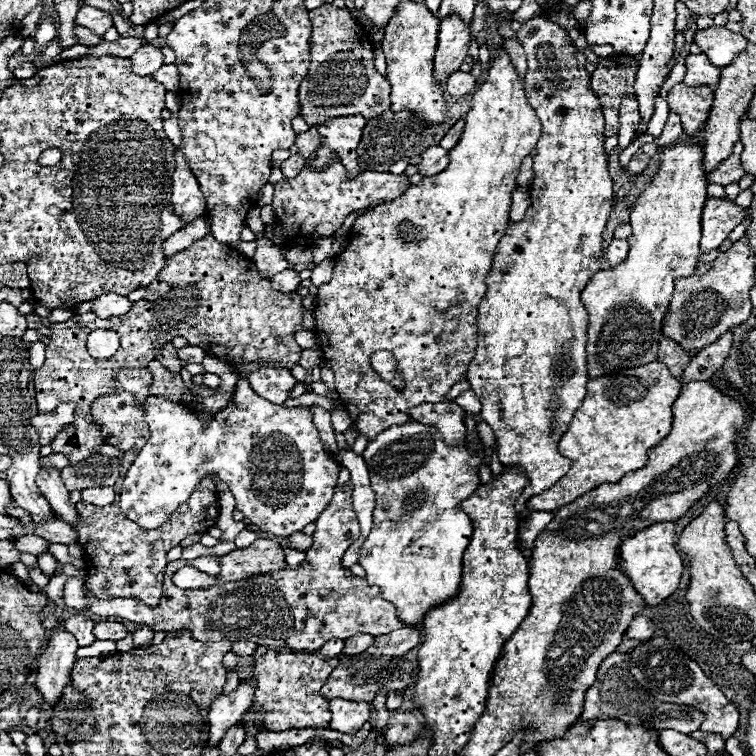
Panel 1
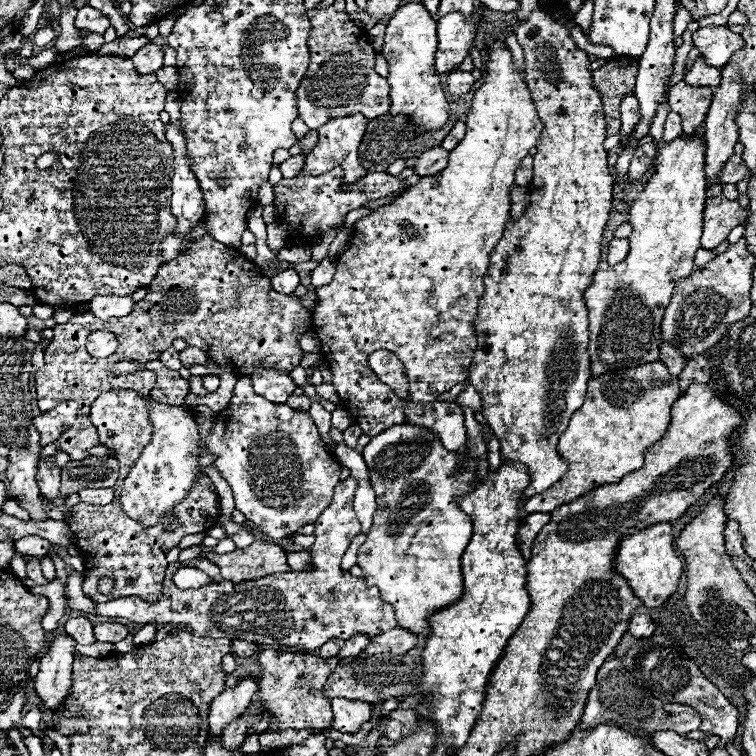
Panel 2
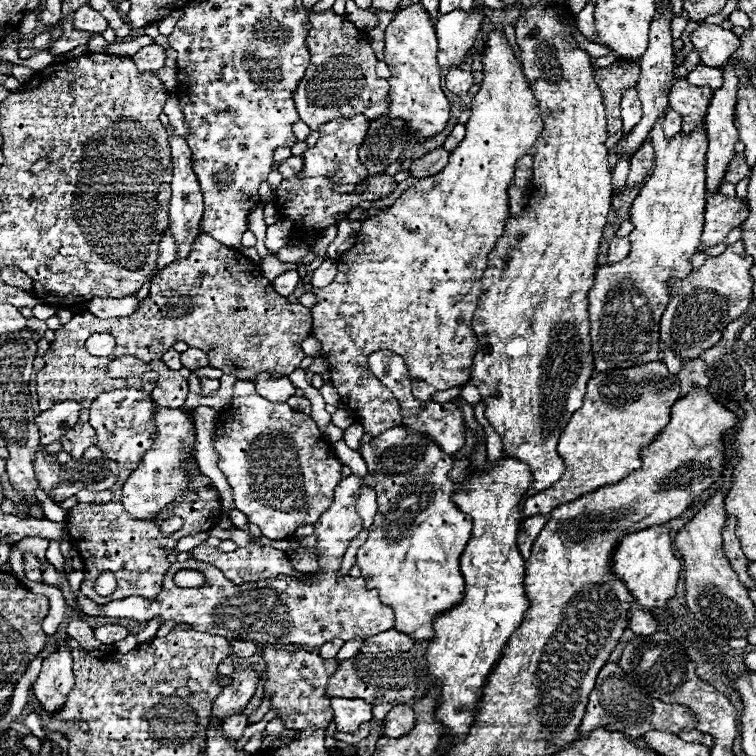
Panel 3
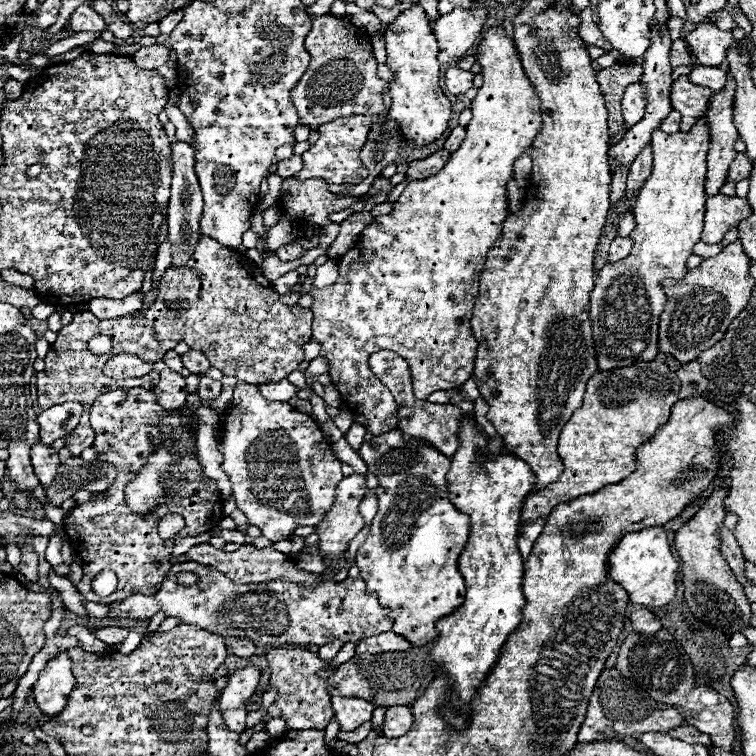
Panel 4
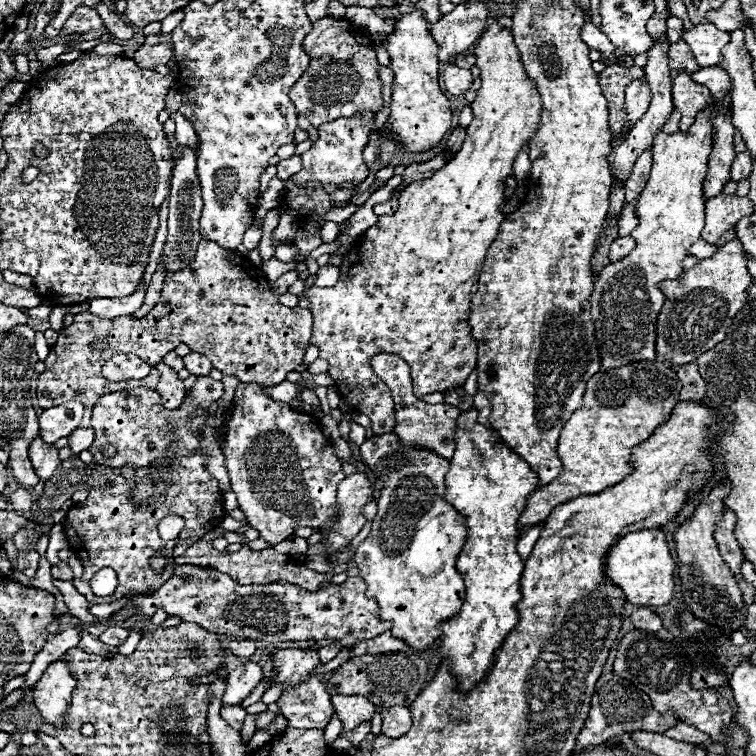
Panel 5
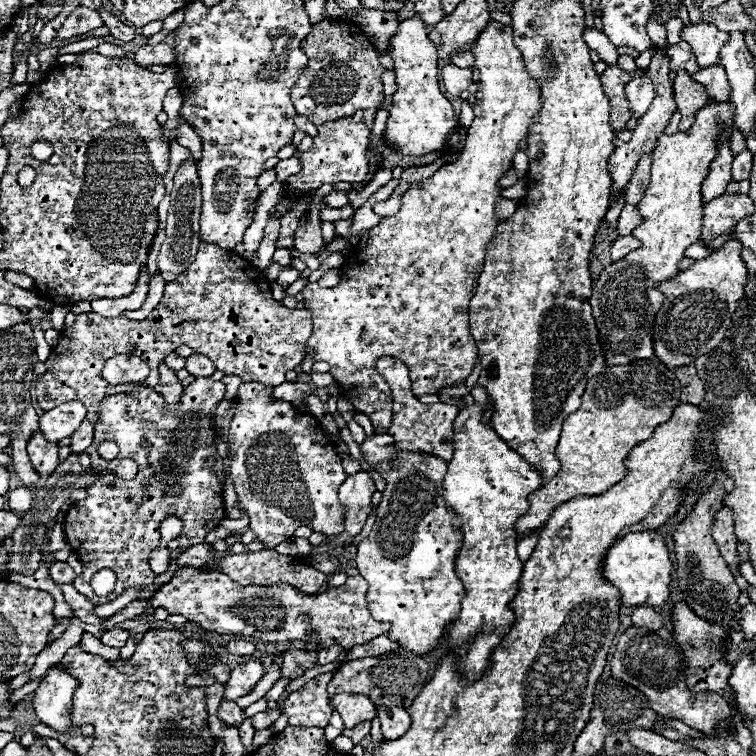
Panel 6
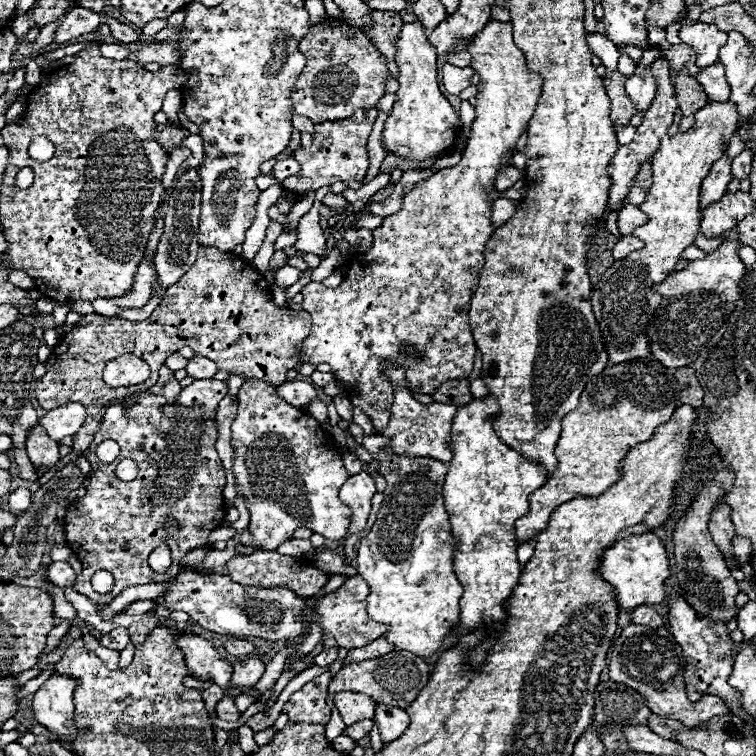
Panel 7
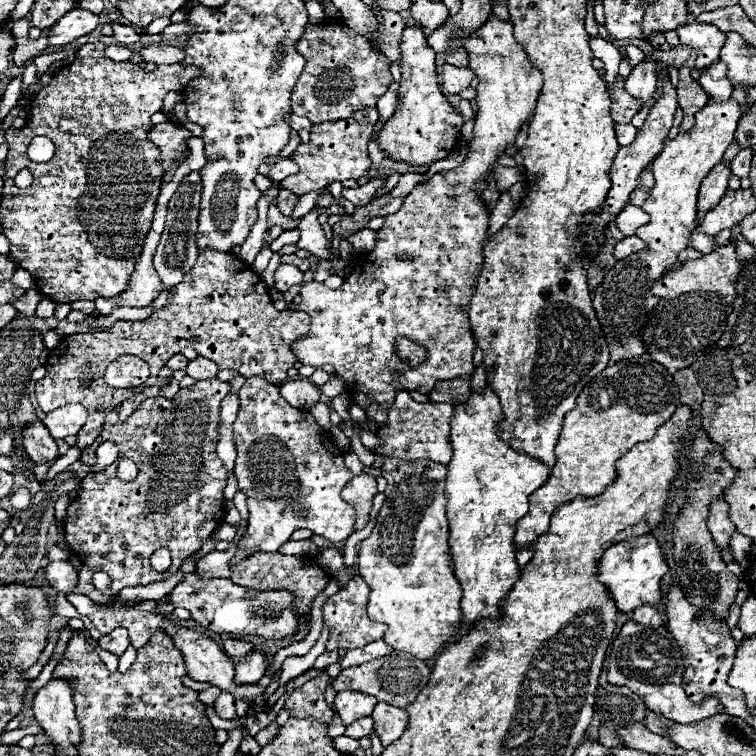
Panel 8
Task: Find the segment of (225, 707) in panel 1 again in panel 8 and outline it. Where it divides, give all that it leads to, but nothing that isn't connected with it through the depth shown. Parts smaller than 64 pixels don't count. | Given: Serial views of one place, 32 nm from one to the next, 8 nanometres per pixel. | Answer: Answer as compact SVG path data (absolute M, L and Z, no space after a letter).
M254 648L250 654L236 662L236 682L238 684L256 684L266 672L266 652Z

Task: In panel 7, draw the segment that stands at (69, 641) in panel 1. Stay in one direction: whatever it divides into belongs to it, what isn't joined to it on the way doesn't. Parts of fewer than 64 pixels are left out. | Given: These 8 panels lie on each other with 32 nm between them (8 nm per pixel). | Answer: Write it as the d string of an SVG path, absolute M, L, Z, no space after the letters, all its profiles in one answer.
M52 674L44 686L34 694L32 708L36 720L48 728L52 740L60 742L64 748L70 748L70 742L78 738L78 726L74 722L74 680L68 676Z

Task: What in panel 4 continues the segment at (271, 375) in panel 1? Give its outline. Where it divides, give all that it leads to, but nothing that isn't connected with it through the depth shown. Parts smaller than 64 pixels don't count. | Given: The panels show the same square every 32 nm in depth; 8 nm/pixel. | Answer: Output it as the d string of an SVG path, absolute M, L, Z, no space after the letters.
M280 380L276 384L260 384L260 392L262 392L262 396L266 396L274 402L288 402L290 398L296 396L298 388L294 384L290 384L288 380Z

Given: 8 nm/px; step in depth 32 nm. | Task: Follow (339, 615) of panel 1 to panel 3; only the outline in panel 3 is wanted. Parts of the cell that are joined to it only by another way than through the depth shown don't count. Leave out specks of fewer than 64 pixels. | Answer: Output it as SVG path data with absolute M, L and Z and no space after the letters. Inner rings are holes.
M346 476L334 494L332 506L322 514L318 522L318 544L316 554L320 562L320 572L312 574L310 582L294 578L270 578L250 584L234 584L218 572L212 564L202 564L198 560L174 562L164 576L162 590L154 600L144 596L130 596L114 600L102 606L104 616L110 618L130 618L138 622L148 622L156 616L164 620L176 620L178 624L188 624L200 632L210 632L226 638L240 638L258 644L294 644L302 648L320 648L322 644L340 638L344 642L356 638L376 636L394 628L394 616L388 606L382 606L378 592L366 590L364 578L344 576L338 578L340 556L344 556L350 540L362 530L362 520L356 514L356 492L362 488L360 476ZM178 570L198 570L206 576L206 582L198 588L180 588L174 584L174 574Z

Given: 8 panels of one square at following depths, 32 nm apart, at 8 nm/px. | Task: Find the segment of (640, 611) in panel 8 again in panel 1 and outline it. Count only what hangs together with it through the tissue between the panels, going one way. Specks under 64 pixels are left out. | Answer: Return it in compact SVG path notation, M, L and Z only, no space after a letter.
M642 614L634 616L634 620L630 622L626 636L634 638L634 640L648 640L654 634L654 622Z

